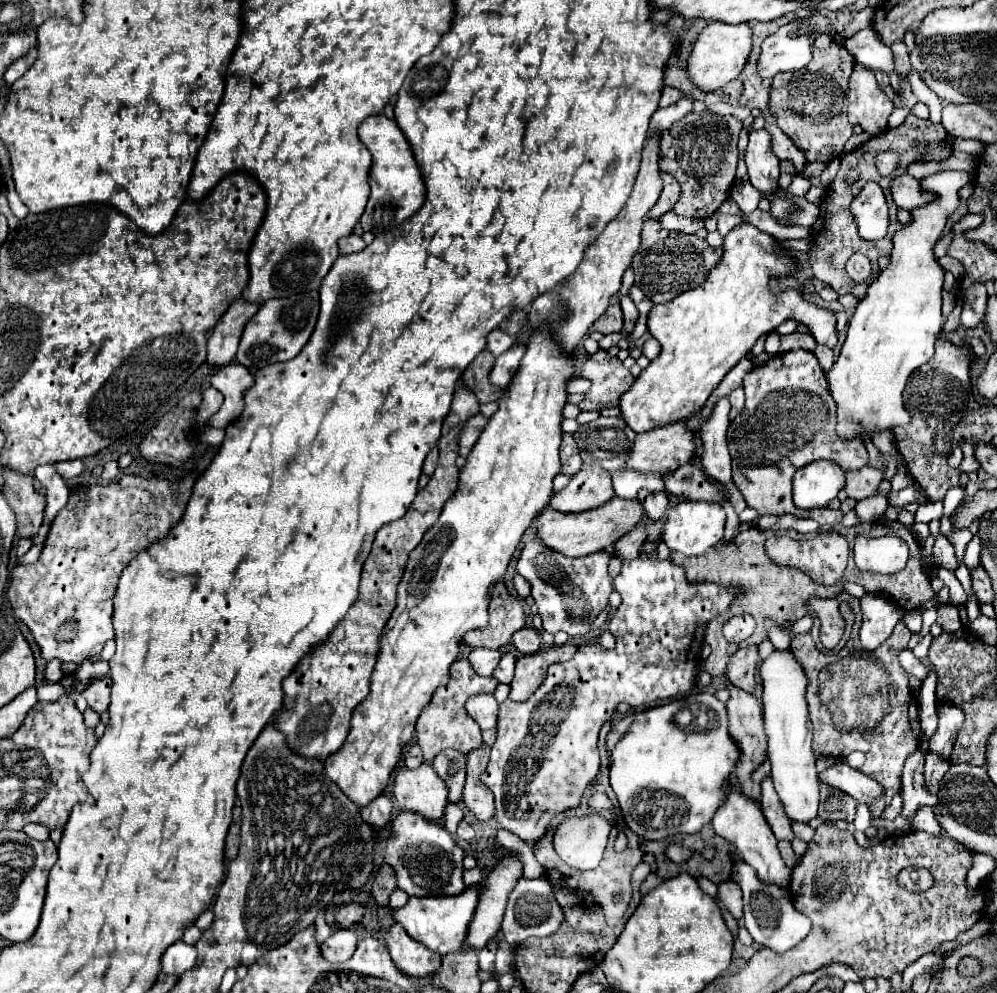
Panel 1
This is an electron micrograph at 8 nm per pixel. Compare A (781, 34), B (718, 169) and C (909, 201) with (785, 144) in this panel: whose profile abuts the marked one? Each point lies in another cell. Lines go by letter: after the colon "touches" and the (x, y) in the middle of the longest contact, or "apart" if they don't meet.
A: apart
B: apart
C: apart

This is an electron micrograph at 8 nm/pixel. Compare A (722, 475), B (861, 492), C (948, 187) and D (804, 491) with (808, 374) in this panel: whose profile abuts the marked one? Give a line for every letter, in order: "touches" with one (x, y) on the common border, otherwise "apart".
A: touches (730, 467)
B: touches (856, 468)
C: touches (835, 413)
D: touches (801, 467)

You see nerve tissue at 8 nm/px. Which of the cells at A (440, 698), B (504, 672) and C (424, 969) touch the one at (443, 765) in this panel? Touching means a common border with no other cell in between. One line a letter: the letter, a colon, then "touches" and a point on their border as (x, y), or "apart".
A: touches (446, 749)
B: apart
C: apart

